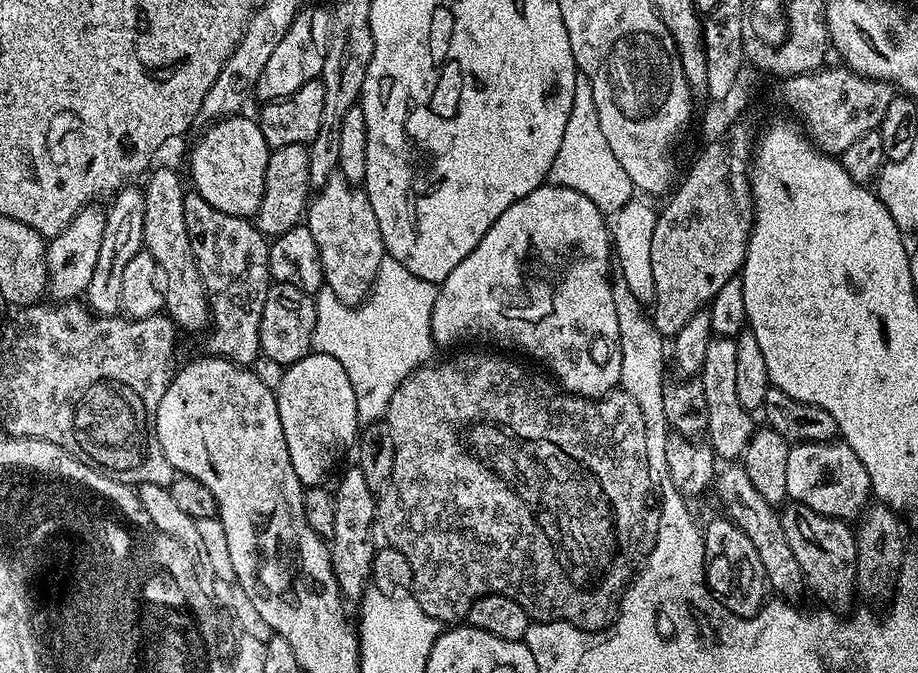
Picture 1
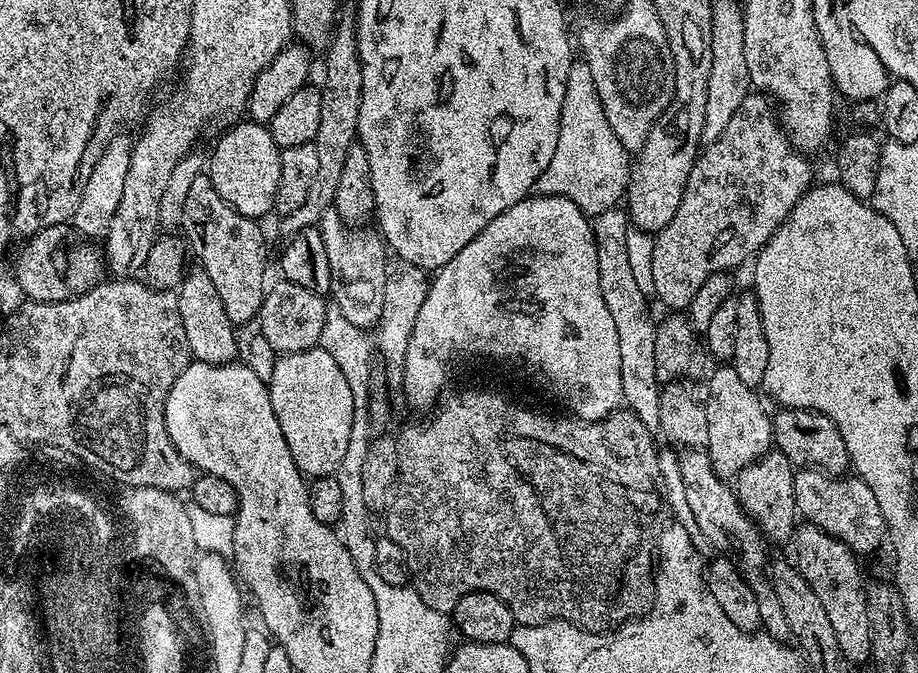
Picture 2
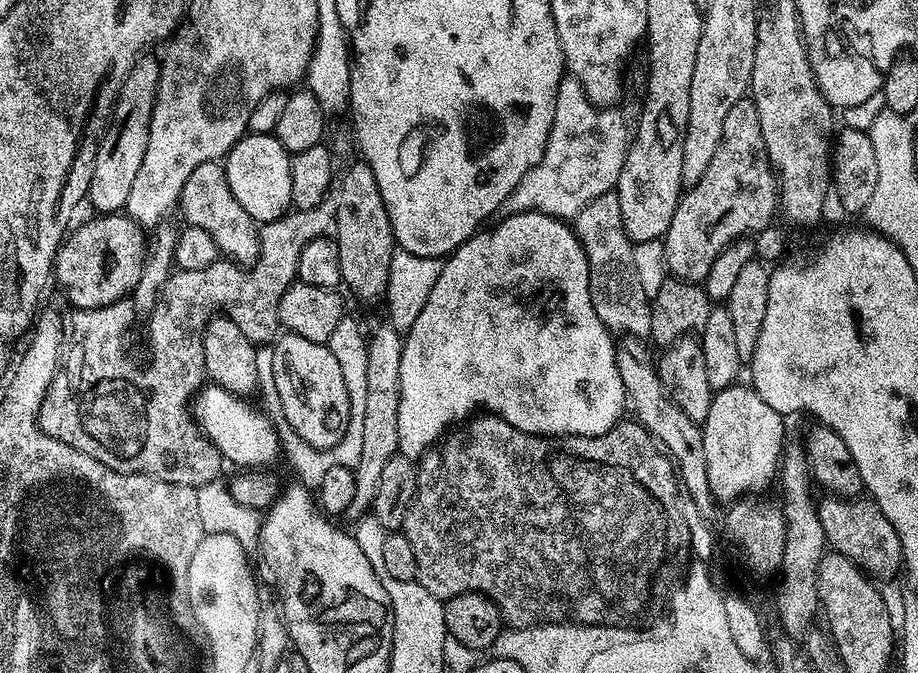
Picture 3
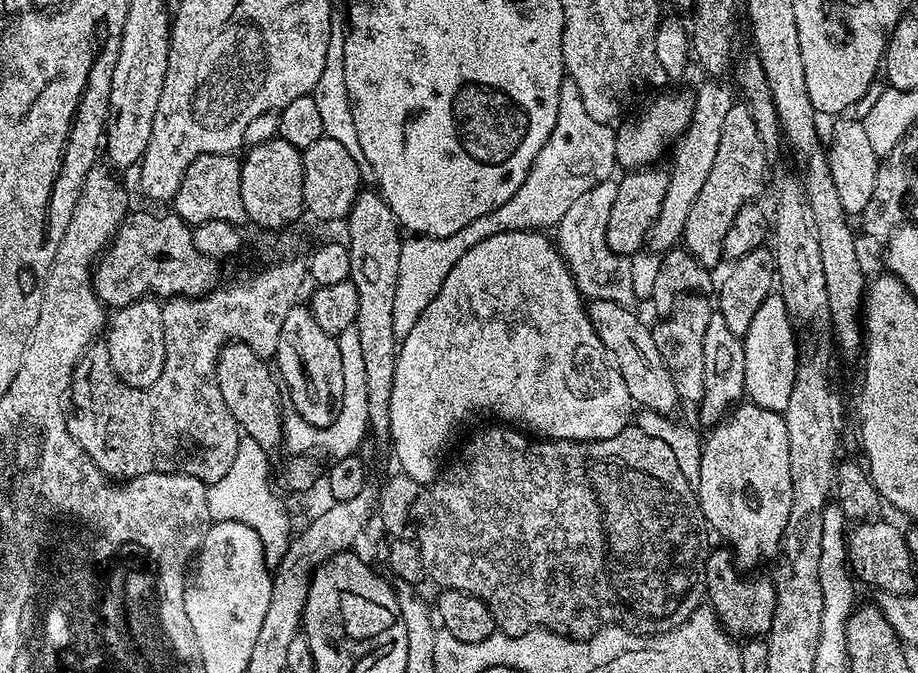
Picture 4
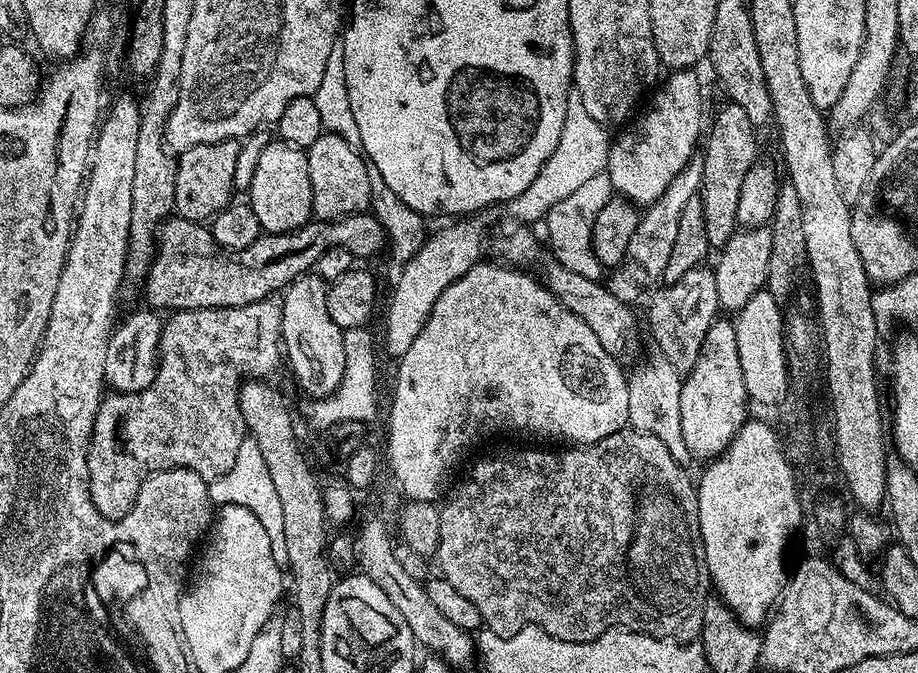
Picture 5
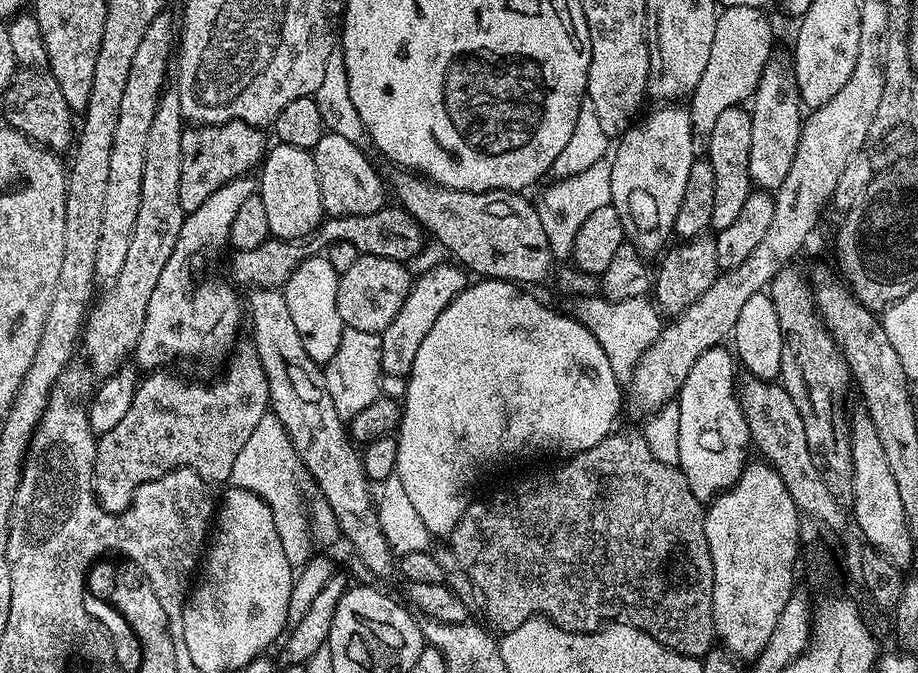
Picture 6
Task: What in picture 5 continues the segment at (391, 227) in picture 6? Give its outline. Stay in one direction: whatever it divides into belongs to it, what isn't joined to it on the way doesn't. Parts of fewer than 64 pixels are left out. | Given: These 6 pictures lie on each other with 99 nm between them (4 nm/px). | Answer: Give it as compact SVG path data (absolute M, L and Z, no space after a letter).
M371 211L356 212L352 216L341 216L338 220L317 220L315 218L296 228L292 232L273 232L262 234L246 250L227 252L214 242L211 227L195 220L184 220L173 215L160 225L156 242L156 256L148 275L142 281L144 296L151 307L156 310L183 310L186 308L237 308L250 302L258 302L267 296L283 293L289 284L299 276L311 273L315 269L318 258L326 254L326 250L334 250L334 246L342 246L342 250L350 250L353 258L360 256L376 256L386 248L386 237L382 222Z

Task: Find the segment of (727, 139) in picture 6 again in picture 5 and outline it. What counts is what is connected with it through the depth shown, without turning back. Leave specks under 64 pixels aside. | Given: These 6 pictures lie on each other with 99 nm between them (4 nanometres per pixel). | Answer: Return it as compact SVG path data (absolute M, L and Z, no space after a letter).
M731 102L712 120L712 129L707 129L706 139L702 144L702 182L699 197L702 210L706 214L706 238L709 249L719 250L724 247L733 232L737 231L736 215L738 214L738 193L742 190L742 178L757 163L756 136L758 129L751 124L749 115L742 106Z

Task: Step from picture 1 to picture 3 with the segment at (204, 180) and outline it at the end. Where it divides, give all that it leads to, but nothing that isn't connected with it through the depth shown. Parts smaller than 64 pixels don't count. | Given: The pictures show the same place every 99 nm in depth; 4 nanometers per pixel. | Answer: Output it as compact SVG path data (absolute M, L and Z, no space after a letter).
M246 134L231 150L223 161L226 182L234 190L234 198L242 205L242 210L250 214L257 225L269 224L282 218L292 208L290 194L290 166L292 156L272 134Z

